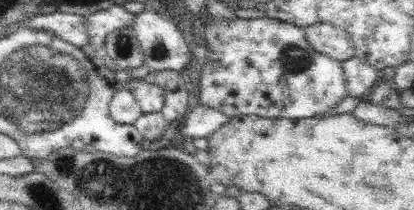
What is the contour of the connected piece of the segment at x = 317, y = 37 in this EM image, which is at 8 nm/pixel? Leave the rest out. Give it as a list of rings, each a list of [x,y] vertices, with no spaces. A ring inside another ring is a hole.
[[[320,22],[304,30],[308,44],[324,56],[339,62],[355,56],[355,48],[351,43],[350,35],[344,31],[344,28]]]

